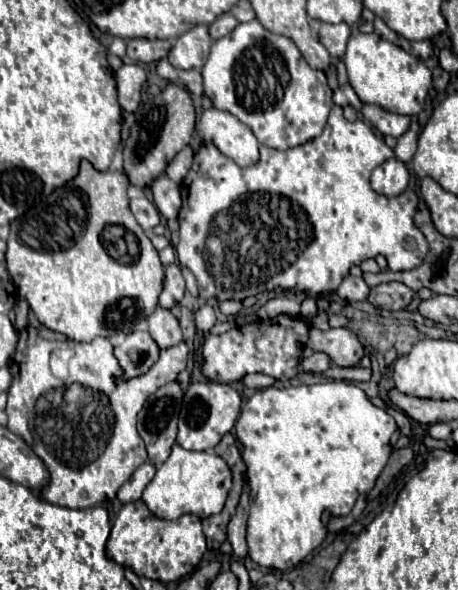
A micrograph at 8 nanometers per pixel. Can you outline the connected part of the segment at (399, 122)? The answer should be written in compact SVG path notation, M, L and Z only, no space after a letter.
M362 105L362 117L376 127L382 135L392 135L392 137L402 137L408 127L410 127L410 117L406 115L396 115L396 113L388 113L386 109L378 107L378 105Z

